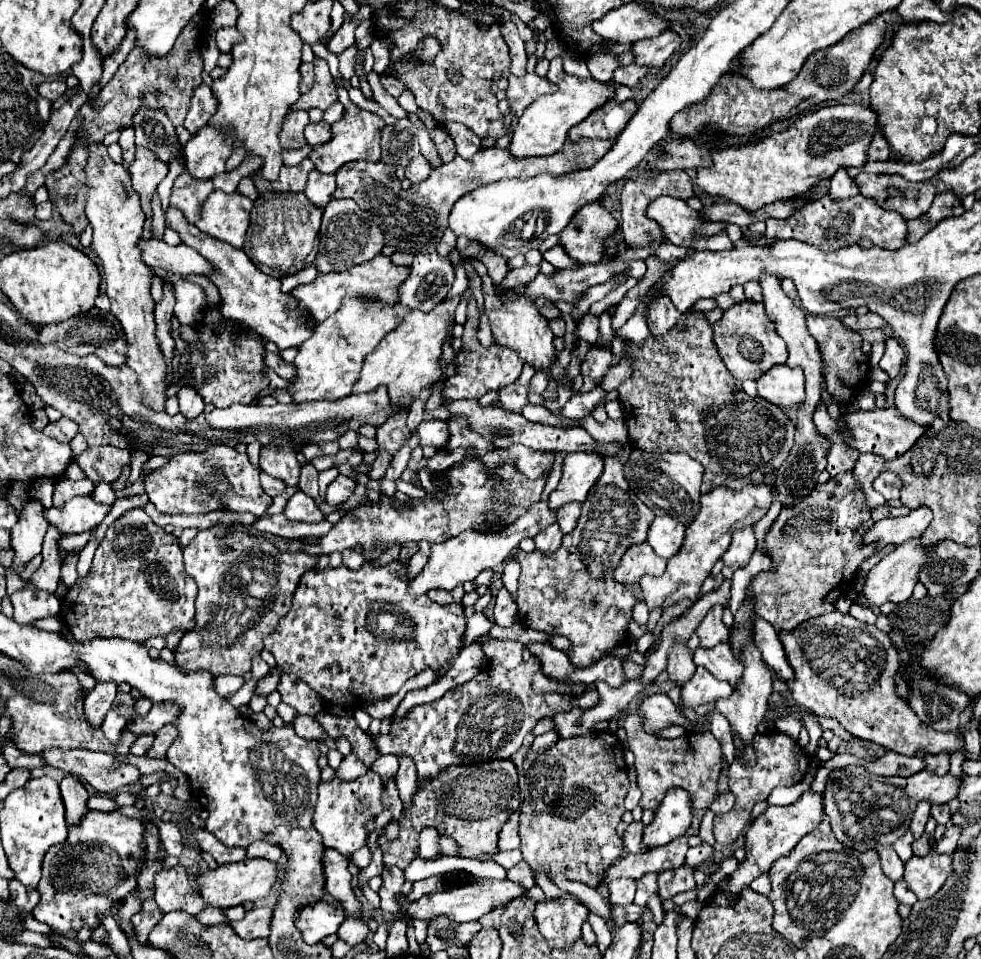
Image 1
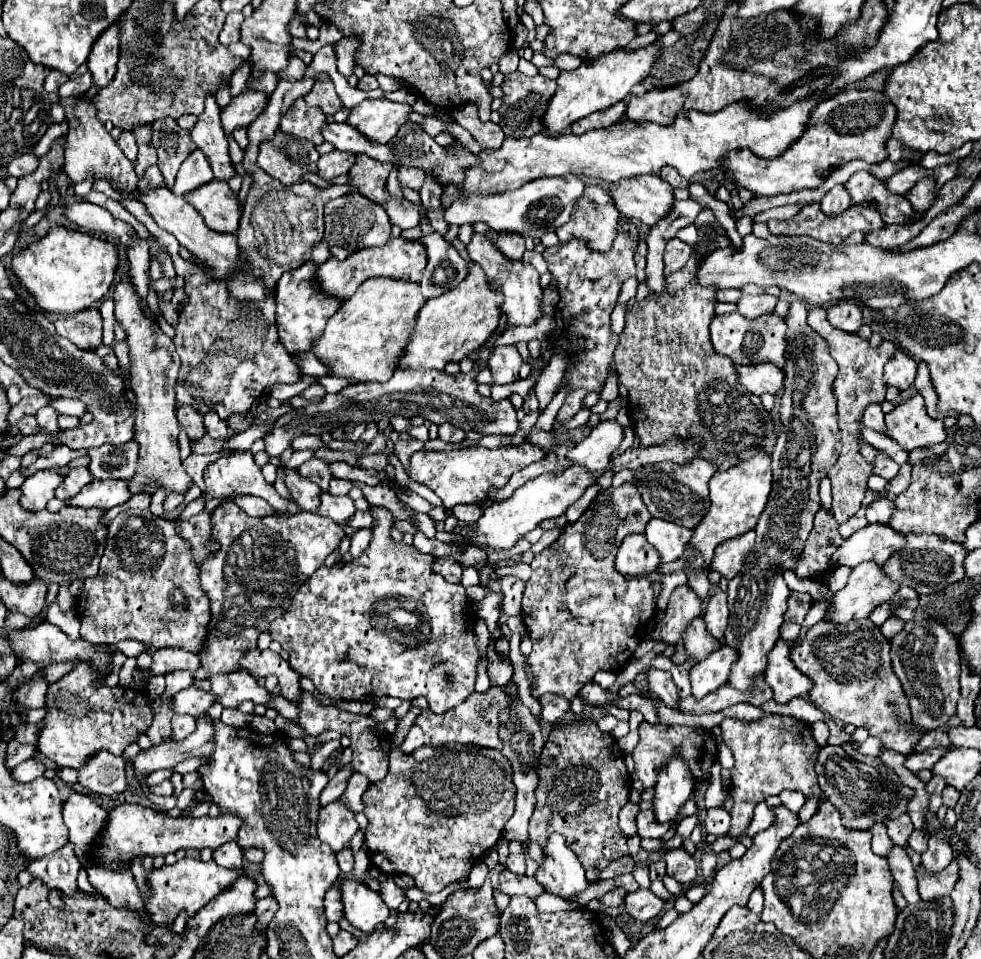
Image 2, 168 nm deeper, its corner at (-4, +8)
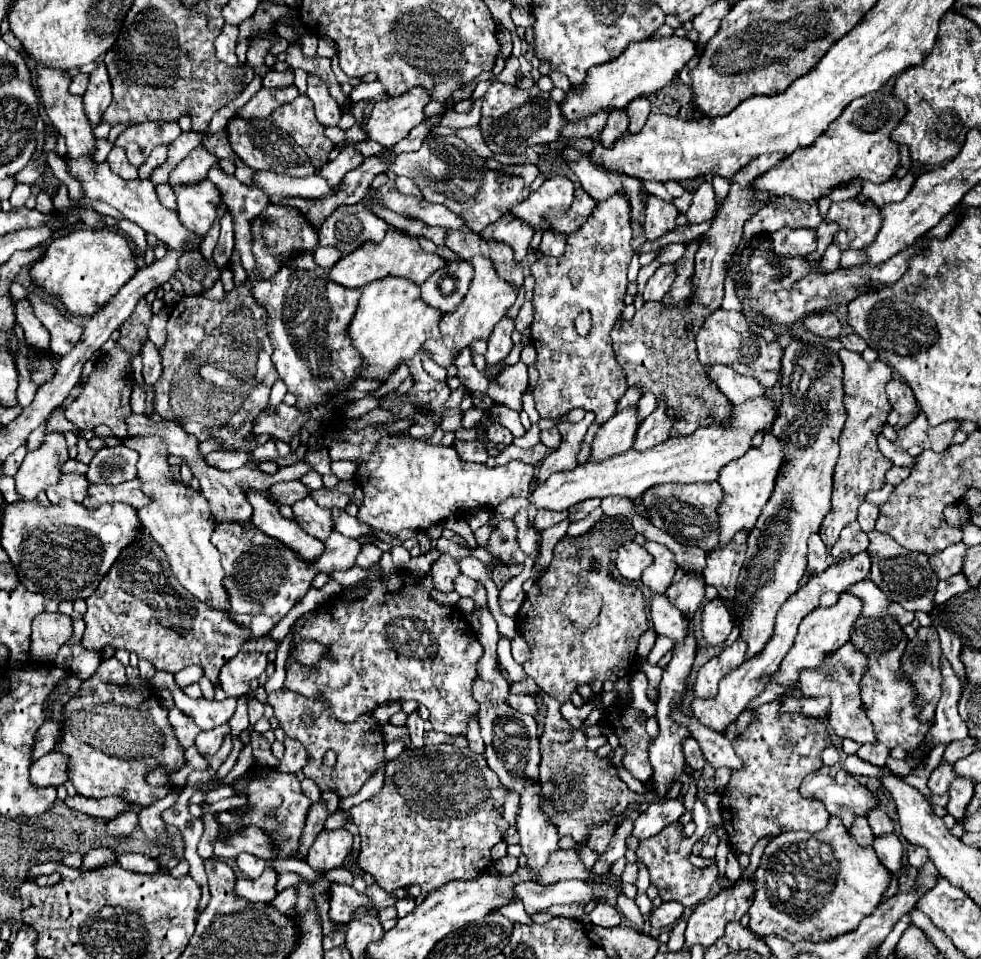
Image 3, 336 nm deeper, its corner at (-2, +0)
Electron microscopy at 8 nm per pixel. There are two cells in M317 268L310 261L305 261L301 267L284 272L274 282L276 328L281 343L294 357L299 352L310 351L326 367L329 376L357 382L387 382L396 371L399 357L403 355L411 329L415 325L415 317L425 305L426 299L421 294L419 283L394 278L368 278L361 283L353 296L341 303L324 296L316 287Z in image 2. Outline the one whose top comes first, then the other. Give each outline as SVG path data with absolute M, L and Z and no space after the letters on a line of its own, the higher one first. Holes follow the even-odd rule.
M305 261L303 265L293 271L286 271L274 285L276 291L274 294L276 306L276 328L282 344L294 357L299 352L310 351L313 341L322 336L322 332L327 325L329 318L341 307L341 302L324 296L315 282L315 271L317 266L310 261Z
M368 278L329 318L322 336L313 341L310 352L326 367L329 376L357 382L387 382L396 371L415 317L425 301L419 283Z

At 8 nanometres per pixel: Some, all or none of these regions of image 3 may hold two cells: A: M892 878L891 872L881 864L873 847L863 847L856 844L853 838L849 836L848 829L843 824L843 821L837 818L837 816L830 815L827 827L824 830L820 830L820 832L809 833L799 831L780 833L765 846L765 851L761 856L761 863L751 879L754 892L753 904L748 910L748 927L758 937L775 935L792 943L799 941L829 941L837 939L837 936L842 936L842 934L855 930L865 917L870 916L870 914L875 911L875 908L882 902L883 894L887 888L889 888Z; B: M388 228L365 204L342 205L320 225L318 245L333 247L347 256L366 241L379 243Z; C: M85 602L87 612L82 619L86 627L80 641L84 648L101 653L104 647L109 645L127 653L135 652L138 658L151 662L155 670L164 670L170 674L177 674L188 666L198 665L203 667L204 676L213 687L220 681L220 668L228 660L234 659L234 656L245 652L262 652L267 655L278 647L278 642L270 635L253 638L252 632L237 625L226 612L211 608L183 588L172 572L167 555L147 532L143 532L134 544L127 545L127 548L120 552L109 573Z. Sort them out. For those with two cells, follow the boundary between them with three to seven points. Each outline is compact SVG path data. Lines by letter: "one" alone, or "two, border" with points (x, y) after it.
A: one
B: one
C: one

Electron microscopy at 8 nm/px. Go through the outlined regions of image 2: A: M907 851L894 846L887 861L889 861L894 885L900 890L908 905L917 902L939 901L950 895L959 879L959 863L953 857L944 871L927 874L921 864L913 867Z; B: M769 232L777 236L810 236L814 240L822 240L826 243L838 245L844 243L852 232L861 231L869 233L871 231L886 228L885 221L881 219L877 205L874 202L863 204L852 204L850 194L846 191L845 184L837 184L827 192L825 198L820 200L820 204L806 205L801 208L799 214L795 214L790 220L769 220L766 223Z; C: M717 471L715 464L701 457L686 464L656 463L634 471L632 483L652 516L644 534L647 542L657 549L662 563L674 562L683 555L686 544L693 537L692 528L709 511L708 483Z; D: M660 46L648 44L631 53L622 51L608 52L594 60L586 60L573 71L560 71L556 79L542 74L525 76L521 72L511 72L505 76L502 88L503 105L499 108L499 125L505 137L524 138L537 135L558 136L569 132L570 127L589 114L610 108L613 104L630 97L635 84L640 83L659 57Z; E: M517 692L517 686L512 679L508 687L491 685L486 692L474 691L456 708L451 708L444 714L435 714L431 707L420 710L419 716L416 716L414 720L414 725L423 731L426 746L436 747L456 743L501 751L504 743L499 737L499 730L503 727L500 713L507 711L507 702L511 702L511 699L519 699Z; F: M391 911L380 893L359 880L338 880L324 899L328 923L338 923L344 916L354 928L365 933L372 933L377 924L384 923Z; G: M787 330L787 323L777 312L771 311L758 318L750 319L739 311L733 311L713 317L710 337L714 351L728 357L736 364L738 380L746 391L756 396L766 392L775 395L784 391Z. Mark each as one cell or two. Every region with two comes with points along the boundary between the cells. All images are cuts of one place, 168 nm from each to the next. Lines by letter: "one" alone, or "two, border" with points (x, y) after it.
A: two, border (914, 868), (917, 891), (921, 900)
B: two, border (820, 204), (820, 209), (830, 217), (839, 214), (852, 204)
C: two, border (652, 517), (660, 517), (691, 529)
D: two, border (556, 79), (556, 88), (541, 116), (540, 133)
E: one
F: two, border (336, 884), (340, 900), (344, 915)
G: two, border (736, 366), (739, 364), (769, 361), (783, 369)

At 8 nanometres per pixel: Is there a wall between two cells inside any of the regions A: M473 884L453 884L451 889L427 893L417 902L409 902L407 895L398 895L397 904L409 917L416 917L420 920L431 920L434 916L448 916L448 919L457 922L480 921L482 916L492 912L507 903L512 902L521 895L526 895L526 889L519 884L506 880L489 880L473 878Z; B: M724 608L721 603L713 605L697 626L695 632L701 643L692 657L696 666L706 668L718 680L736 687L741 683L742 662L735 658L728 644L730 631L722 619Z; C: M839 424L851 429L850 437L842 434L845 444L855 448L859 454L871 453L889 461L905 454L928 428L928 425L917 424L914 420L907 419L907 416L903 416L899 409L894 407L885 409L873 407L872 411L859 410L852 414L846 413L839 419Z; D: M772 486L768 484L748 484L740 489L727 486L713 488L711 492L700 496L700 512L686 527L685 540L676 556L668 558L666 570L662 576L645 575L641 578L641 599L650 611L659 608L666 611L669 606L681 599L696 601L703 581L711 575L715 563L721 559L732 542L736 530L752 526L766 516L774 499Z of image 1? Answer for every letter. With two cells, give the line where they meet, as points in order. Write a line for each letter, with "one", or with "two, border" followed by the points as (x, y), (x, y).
A: one
B: two, border (727, 643), (720, 642), (710, 647), (700, 646)
C: one
D: one

